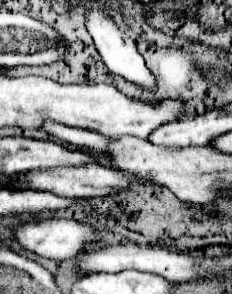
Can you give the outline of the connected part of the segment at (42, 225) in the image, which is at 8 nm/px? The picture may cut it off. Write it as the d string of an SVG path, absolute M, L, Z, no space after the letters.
M44 219L18 227L18 243L48 259L76 259L90 243L100 243L100 233L74 219Z

